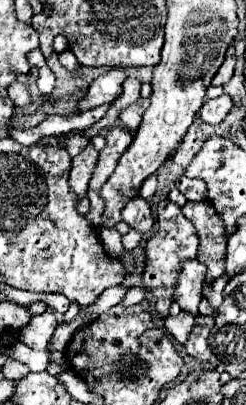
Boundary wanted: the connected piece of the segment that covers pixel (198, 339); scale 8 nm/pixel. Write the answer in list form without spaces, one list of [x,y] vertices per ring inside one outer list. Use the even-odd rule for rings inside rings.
[[[198,314],[196,316],[196,324],[194,324],[194,328],[188,334],[188,340],[184,344],[184,350],[186,350],[186,354],[194,356],[198,362],[210,364],[212,368],[216,368],[218,360],[216,360],[216,356],[212,354],[212,350],[208,346],[208,334],[210,334],[212,326],[214,326],[214,318],[212,316]]]

